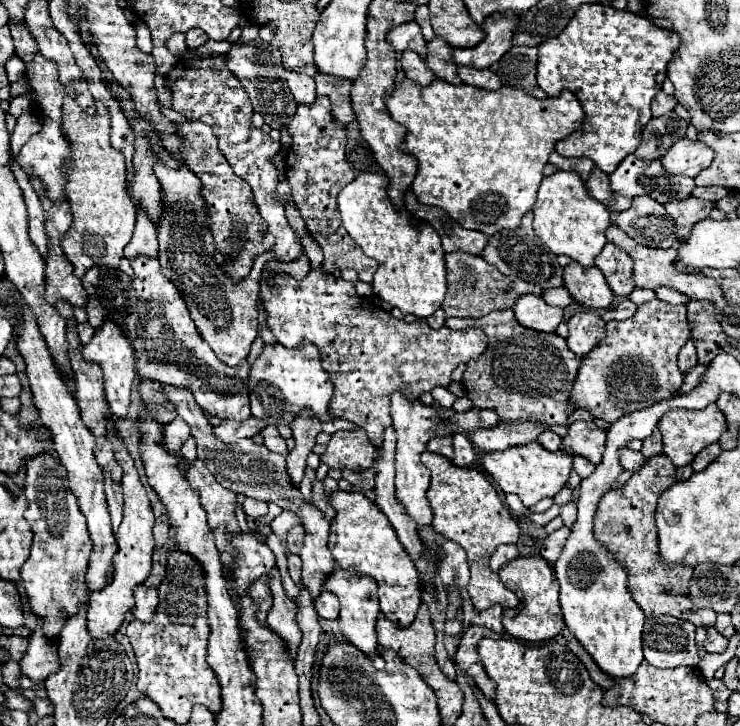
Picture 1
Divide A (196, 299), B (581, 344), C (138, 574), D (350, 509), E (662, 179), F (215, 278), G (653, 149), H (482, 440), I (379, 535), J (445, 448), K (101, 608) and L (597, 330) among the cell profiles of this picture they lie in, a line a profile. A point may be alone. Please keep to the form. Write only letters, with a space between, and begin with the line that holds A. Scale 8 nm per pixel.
A F
B L
C K
D I
E
G
H
J

